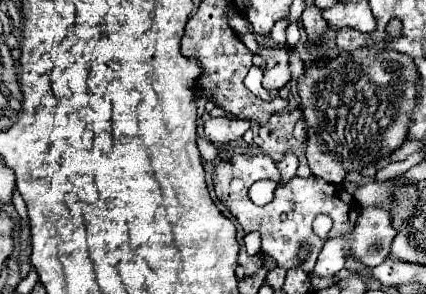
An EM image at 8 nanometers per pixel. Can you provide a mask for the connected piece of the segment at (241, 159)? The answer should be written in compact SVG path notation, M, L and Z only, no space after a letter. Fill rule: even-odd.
M235 154L215 166L213 182L215 182L215 194L225 204L225 208L239 220L245 234L247 232L259 232L261 234L261 250L267 252L277 266L291 270L295 266L301 266L305 272L313 270L313 264L323 248L323 240L313 234L311 222L317 214L329 214L333 218L331 238L339 238L343 234L351 234L357 220L357 200L343 190L343 186L331 186L329 182L323 182L321 178L293 178L285 186L275 188L275 196L269 204L257 206L249 200L247 190L253 182L259 178L279 182L279 170L275 162L265 154ZM307 248L307 258L301 260L299 252Z

